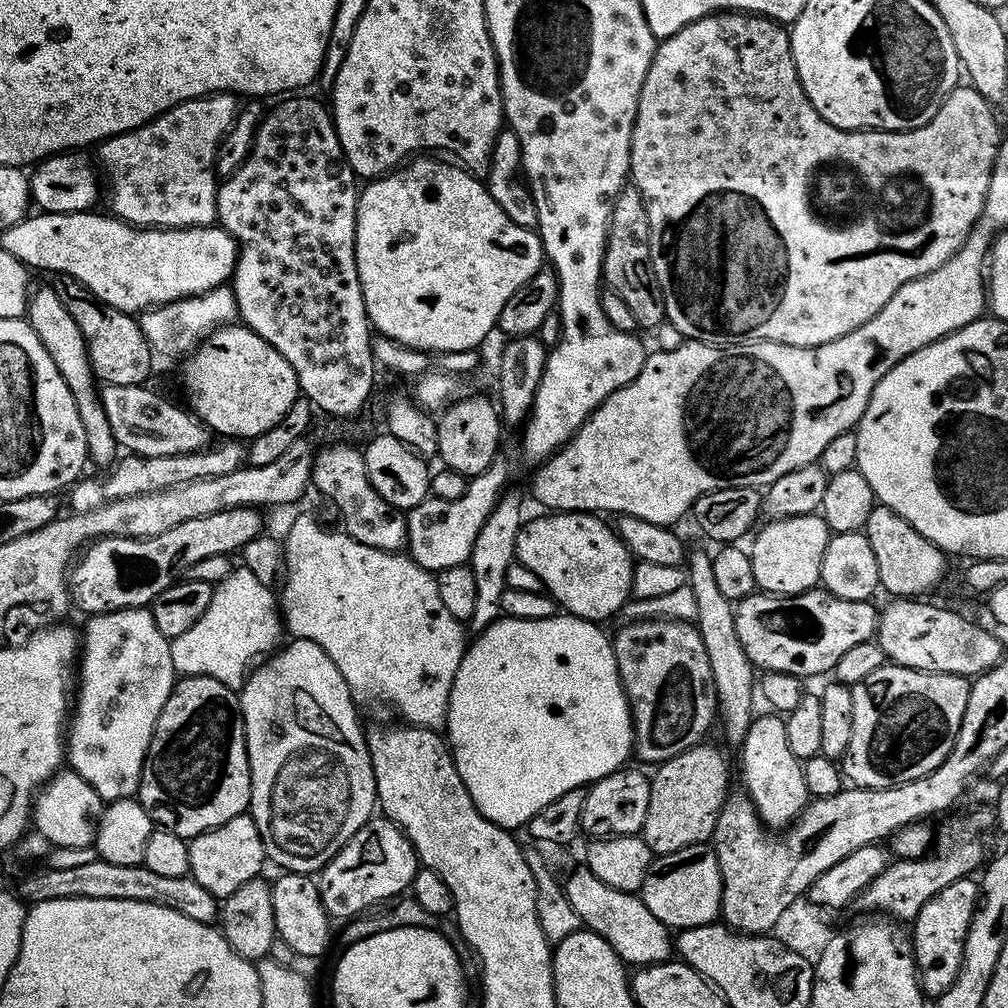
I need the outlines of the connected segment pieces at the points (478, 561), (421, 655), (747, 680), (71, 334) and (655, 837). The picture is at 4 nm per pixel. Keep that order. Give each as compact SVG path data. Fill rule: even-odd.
M512 491L501 492L500 501L494 506L490 518L482 522L482 530L475 539L474 550L468 563L474 572L474 582L477 583L477 603L474 614L468 621L469 631L474 634L483 632L501 615L500 600L507 588L506 570L515 561L517 534L526 520L526 516L520 513L520 496Z
M296 516L292 520L292 525L288 528L288 537L283 537L282 540L284 546L284 567L286 569L284 573L284 579L282 581L282 587L278 592L278 603L282 609L282 624L285 629L288 628L292 631L291 635L297 640L309 640L314 642L318 646L322 646L322 650L326 650L326 654L330 654L330 662L334 662L334 666L338 666L338 670L342 674L342 678L346 678L348 683L348 689L352 691L353 697L357 701L363 702L363 700L381 700L384 704L389 704L392 708L397 708L401 712L403 719L409 724L415 724L418 728L431 728L433 730L439 729L441 725L445 723L448 714L448 699L450 698L450 686L454 682L454 674L458 670L460 660L464 657L464 649L466 647L466 639L464 640L464 634L466 635L465 625L458 618L454 618L454 614L450 614L450 610L446 610L446 606L442 602L442 598L438 595L438 582L436 581L433 573L427 572L422 566L418 566L412 561L411 556L407 554L401 554L397 552L387 552L384 549L375 549L374 546L363 545L361 542L355 541L354 538L348 536L348 533L343 530L337 530L337 532L327 532L318 521L312 516Z
M693 547L686 556L687 586L693 590L695 605L698 606L694 623L700 632L702 646L706 646L706 658L710 658L718 716L724 722L724 736L730 743L740 746L743 745L754 719L754 669L750 658L746 658L746 650L742 650L742 642L738 642L738 632L734 630L736 609L733 601L728 600L718 586L712 561L713 557L706 555L703 547Z
M51 283L40 284L37 288L35 285L31 289L26 319L28 325L34 330L34 334L38 334L38 342L42 342L42 346L46 346L46 354L50 354L50 358L54 358L54 366L58 366L58 374L62 374L66 386L70 386L70 394L74 394L74 402L78 406L78 414L82 418L82 430L86 430L89 461L93 465L96 463L100 467L97 469L107 469L117 459L118 445L114 434L110 430L110 422L106 419L106 410L102 410L98 381L96 375L92 372L92 363L88 357L88 347L82 338L82 332L78 330L78 322L74 322L74 318L70 318L70 313L66 311L66 306L62 306L62 298L58 298L55 287Z
M709 742L682 750L669 760L655 765L650 779L650 806L646 809L643 838L656 856L674 854L682 846L694 846L712 839L718 814L730 795L728 760Z

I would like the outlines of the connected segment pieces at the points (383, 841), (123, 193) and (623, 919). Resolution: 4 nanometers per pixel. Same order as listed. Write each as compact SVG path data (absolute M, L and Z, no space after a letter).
M387 818L367 820L354 838L350 838L350 842L346 842L346 846L334 854L332 861L320 869L320 901L329 917L355 917L371 909L375 900L391 901L396 898L391 896L398 895L403 888L405 891L415 878L417 867L416 851L397 824Z
M217 94L215 96L199 96L197 100L187 100L186 102L182 102L178 106L174 106L168 112L162 113L160 116L156 116L150 121L148 124L144 124L140 128L135 128L134 130L130 130L129 132L123 132L122 134L118 134L117 136L111 136L109 140L103 141L99 145L98 151L100 151L100 164L99 167L102 169L104 167L104 172L108 175L108 180L112 185L107 185L106 188L106 200L108 196L108 204L110 207L111 215L115 216L117 220L124 221L125 224L134 224L138 228L207 228L209 226L215 225L217 223L216 219L216 189L218 187L218 173L216 170L216 152L220 148L220 143L224 141L224 136L228 131L232 128L232 123L235 122L238 115L238 107L236 108L236 100L237 97L232 94Z
M586 866L573 867L566 877L568 881L563 881L563 890L574 913L578 914L581 925L606 941L620 955L625 965L663 964L673 955L673 933L662 922L658 922L654 914L650 914L637 893L606 886L606 882L602 882L602 878L594 878L594 874Z

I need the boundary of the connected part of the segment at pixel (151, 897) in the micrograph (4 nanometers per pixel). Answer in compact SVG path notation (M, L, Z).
M97 858L94 862L85 862L79 866L45 867L45 872L28 872L20 880L18 895L25 905L38 902L50 902L62 898L98 898L99 900L129 900L130 902L150 902L178 910L194 922L215 925L220 918L220 904L210 890L198 886L191 874L169 878L163 874L154 874L154 870L143 864L118 866L118 862L106 862Z

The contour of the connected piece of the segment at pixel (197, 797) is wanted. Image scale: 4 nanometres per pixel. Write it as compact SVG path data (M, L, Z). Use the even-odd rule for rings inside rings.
M209 676L177 679L170 698L166 698L166 706L162 706L162 714L158 714L152 741L146 750L138 799L153 825L170 830L187 841L249 811L252 779L244 737L244 715L240 712L239 695L233 689Z

